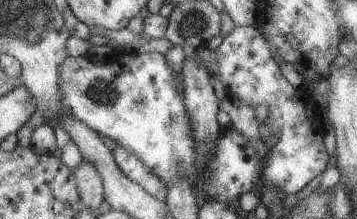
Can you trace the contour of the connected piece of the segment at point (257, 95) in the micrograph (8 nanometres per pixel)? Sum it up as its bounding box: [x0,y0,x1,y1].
[198,25,329,197]

